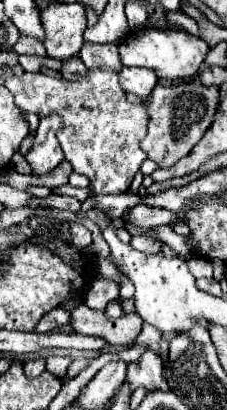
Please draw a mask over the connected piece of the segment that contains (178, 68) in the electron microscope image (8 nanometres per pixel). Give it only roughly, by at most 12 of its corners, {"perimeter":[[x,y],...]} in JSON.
{"perimeter":[[140,29],[120,45],[128,67],[194,77],[208,45],[178,29]]}

